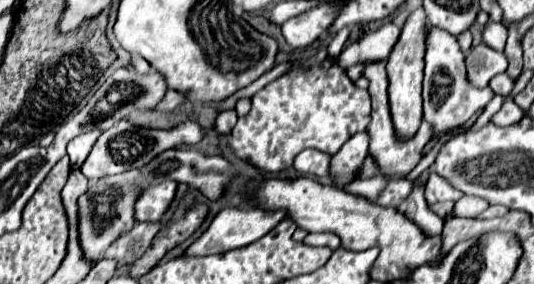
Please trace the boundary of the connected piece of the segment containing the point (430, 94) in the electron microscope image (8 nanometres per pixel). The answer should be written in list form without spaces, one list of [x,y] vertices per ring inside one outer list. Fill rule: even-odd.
[[[428,23],[426,69],[424,69],[424,119],[434,125],[434,133],[466,123],[470,117],[482,111],[492,97],[494,91],[490,87],[476,89],[468,83],[464,69],[464,53],[456,37]]]

